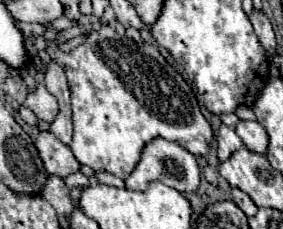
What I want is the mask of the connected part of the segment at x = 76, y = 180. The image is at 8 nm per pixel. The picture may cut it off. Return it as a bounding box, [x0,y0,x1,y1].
[64,171,90,189]

